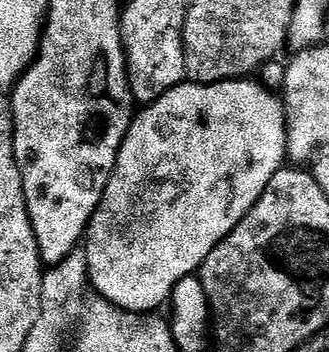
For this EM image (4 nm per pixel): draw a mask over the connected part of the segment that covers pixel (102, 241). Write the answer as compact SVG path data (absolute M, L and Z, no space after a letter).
M235 80L232 82L217 82L216 84L200 84L199 82L185 81L182 85L172 88L164 96L160 96L160 100L149 103L145 107L146 110L142 115L139 113L137 117L133 119L126 133L126 139L122 141L122 147L118 153L118 159L114 165L114 170L110 173L110 179L108 184L104 188L104 196L100 200L100 204L96 208L96 212L92 216L92 220L86 225L86 232L84 235L84 249L86 251L86 273L88 275L88 282L91 287L102 297L107 298L113 306L118 306L121 310L128 310L131 314L137 314L139 316L145 315L147 312L154 312L157 306L165 307L170 300L170 293L176 288L176 284L180 284L180 280L197 275L202 269L204 260L212 252L212 248L216 248L216 244L220 244L226 237L231 234L236 228L236 224L240 224L240 220L245 216L250 209L253 208L260 200L260 196L268 188L268 184L272 180L272 176L276 176L278 170L283 169L284 163L287 161L288 155L286 152L286 108L283 99L279 97L273 90L266 89L265 85L258 80Z

